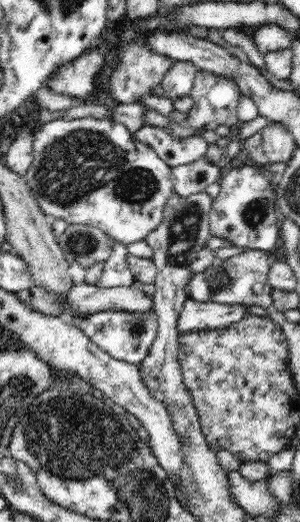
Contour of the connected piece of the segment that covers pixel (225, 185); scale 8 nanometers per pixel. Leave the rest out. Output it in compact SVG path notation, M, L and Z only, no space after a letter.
M244 165L229 172L221 179L218 199L212 202L210 234L229 239L233 247L246 246L249 250L265 252L273 250L280 239L282 217L271 184L257 166Z

